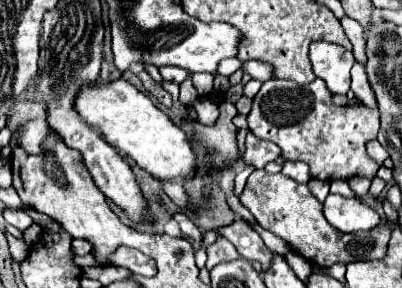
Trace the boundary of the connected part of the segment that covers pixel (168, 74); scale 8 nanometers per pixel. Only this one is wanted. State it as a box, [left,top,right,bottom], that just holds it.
[160,68,190,84]

